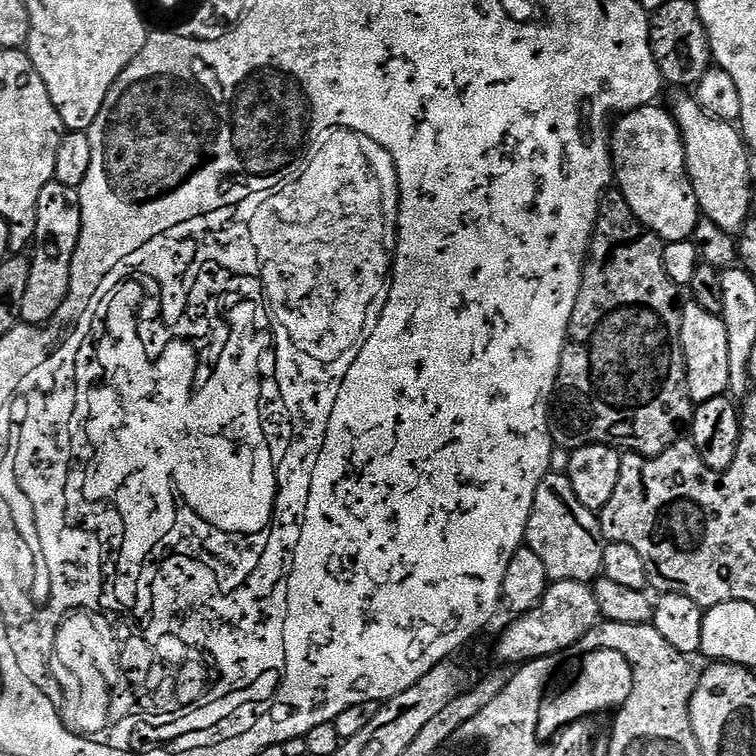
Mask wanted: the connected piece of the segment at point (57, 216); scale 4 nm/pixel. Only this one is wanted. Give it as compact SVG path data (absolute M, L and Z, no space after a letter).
M54 178L42 189L36 207L36 239L30 252L30 282L26 282L26 295L22 297L20 318L23 323L37 326L47 324L67 298L71 263L75 247L78 246L81 226L80 189L62 186L62 182Z

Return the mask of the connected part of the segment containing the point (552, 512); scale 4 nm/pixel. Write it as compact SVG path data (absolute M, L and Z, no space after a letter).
M551 471L539 483L527 522L525 545L541 558L551 581L589 583L603 571L601 564L605 541L599 517L578 502L567 473Z

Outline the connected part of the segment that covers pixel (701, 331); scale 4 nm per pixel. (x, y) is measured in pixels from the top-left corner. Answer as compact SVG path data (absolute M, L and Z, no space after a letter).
M696 301L687 302L686 306L681 307L680 341L684 352L687 392L697 405L708 402L710 398L725 395L733 379L730 374L729 338L723 317L704 310Z

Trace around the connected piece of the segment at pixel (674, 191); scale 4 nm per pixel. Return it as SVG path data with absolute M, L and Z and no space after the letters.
M650 103L645 108L636 108L632 112L625 112L619 117L620 120L611 125L610 128L610 143L612 145L612 171L614 173L615 183L618 185L618 189L621 195L624 196L625 202L629 204L630 210L636 215L637 219L643 224L644 228L651 232L655 232L662 241L667 242L669 245L676 246L679 240L684 240L692 231L696 228L696 223L701 223L702 213L698 202L694 198L694 190L692 189L692 183L688 177L688 171L684 165L684 143L680 137L680 131L676 125L676 119L672 116L671 111L667 107L656 108L655 103Z

